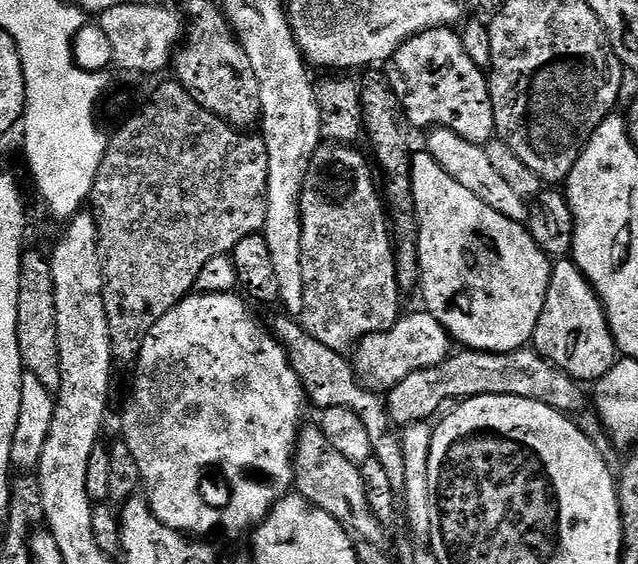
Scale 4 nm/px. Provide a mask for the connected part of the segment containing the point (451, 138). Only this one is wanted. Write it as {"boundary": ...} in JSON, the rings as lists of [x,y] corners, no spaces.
{"boundary":[[[438,127],[432,132],[427,139],[426,154],[431,155],[433,161],[437,161],[437,165],[441,165],[441,169],[445,169],[445,173],[449,173],[449,177],[453,177],[453,181],[465,185],[465,189],[469,189],[469,193],[473,193],[473,197],[481,197],[481,201],[485,201],[485,205],[489,205],[489,209],[497,209],[497,213],[518,223],[526,224],[528,222],[528,200],[517,197],[517,192],[497,173],[497,169],[493,169],[486,147],[473,145],[473,141],[465,141],[465,137],[457,137],[457,133],[444,127]]]}

